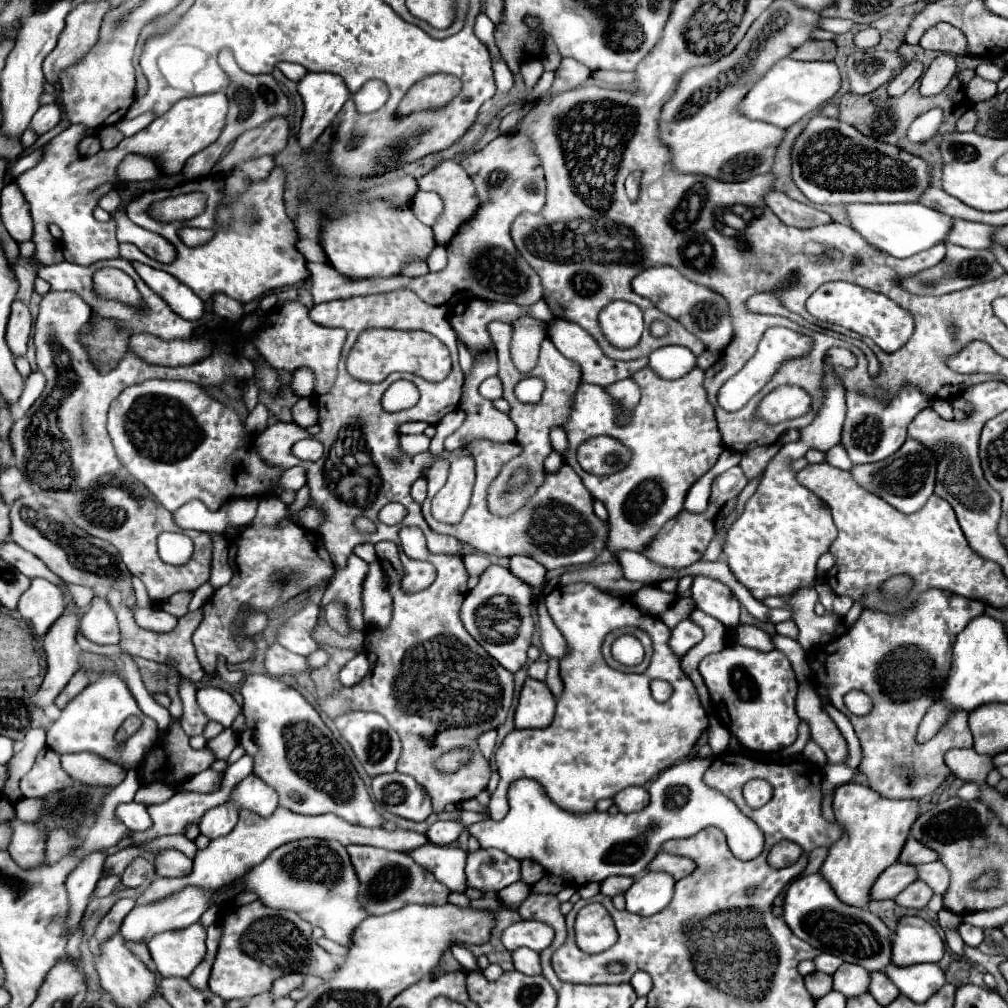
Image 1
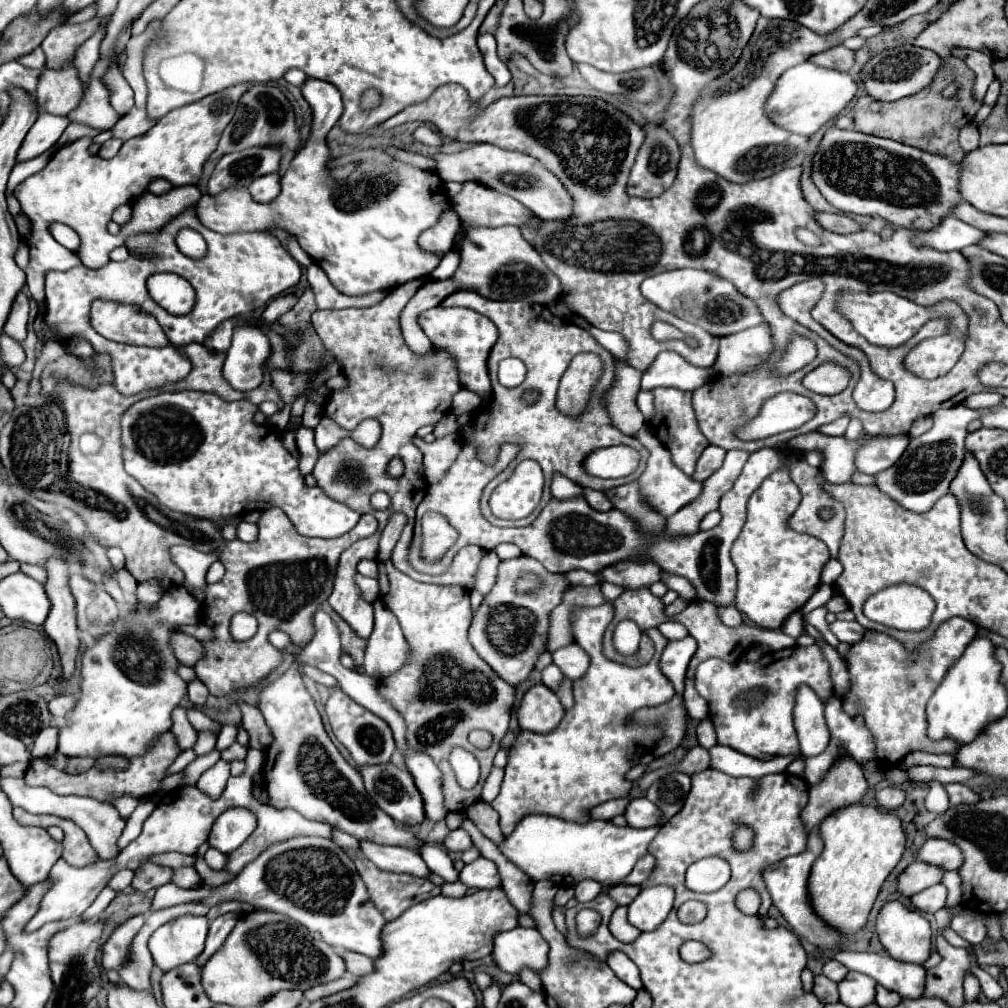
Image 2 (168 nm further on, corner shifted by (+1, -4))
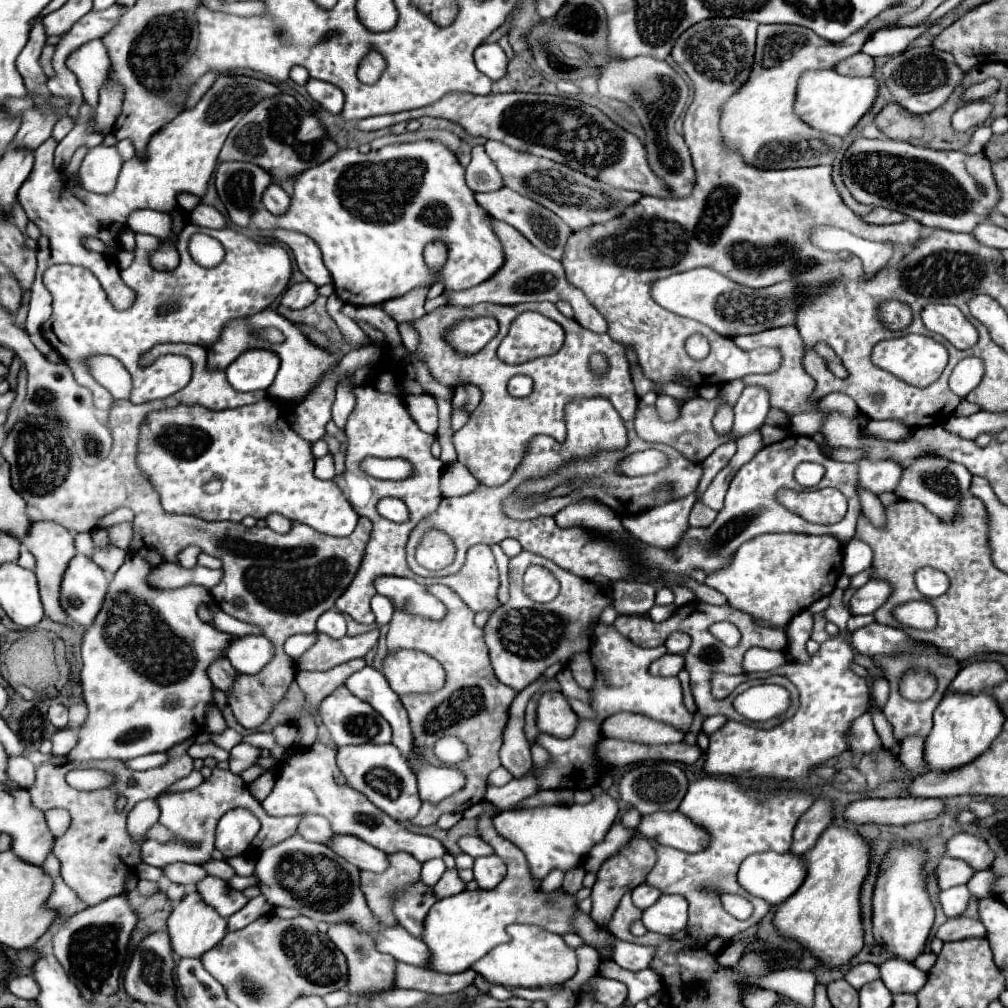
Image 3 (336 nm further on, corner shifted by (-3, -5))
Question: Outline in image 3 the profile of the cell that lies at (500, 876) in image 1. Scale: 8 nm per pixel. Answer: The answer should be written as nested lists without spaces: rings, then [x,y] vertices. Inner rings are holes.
[[[498,855],[478,857],[474,861],[474,879],[482,889],[494,889],[506,877],[506,865]]]

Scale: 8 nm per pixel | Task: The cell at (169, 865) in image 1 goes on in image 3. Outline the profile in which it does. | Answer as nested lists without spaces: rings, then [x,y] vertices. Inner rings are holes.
[[[208,875],[206,879],[202,879],[198,885],[196,885],[196,891],[202,895],[202,899],[212,907],[216,909],[222,917],[230,917],[234,915],[236,911],[240,911],[248,899],[244,897],[242,891],[232,891],[228,887],[226,881],[218,879],[218,877],[212,877]]]

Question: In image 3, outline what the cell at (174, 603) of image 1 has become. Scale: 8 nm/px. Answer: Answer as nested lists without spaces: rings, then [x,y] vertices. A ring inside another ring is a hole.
[[[128,553],[124,563],[122,563],[122,567],[114,573],[114,577],[110,581],[106,599],[102,603],[102,611],[98,611],[98,617],[94,619],[94,623],[82,635],[82,661],[84,661],[84,667],[82,667],[82,689],[84,689],[84,701],[86,701],[90,713],[88,713],[88,719],[86,719],[84,727],[78,731],[80,739],[78,739],[78,745],[68,753],[68,761],[78,761],[78,763],[92,761],[92,759],[122,759],[122,761],[128,761],[128,759],[134,759],[134,757],[140,757],[140,755],[168,751],[176,743],[186,741],[190,737],[196,737],[198,733],[204,731],[206,711],[214,703],[214,687],[212,687],[206,671],[208,671],[210,663],[214,663],[214,659],[218,659],[218,655],[226,657],[226,649],[236,639],[236,635],[222,633],[216,627],[212,627],[210,623],[200,621],[198,607],[202,603],[206,603],[206,601],[212,601],[212,595],[210,595],[210,591],[206,587],[202,587],[202,585],[188,585],[188,587],[178,587],[178,589],[154,589],[152,585],[148,585],[148,579],[146,579],[152,569],[154,567],[150,563],[146,563],[146,559],[142,559],[140,555]]]

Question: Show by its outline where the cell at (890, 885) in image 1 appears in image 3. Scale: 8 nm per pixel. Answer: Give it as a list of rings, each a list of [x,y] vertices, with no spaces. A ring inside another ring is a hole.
[[[944,857],[938,865],[938,885],[940,889],[950,889],[956,885],[966,885],[976,871],[962,863],[960,859]]]

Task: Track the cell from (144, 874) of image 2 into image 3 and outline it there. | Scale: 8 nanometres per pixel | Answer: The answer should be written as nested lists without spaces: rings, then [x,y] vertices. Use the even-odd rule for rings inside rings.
[[[188,863],[166,865],[164,875],[172,883],[180,883],[180,885],[186,885],[186,887],[194,887],[204,877],[208,877],[208,873],[206,873],[206,869],[202,865],[188,865]]]

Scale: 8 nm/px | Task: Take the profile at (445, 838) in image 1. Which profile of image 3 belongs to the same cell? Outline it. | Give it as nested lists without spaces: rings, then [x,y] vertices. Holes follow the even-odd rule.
[[[468,835],[468,837],[462,837],[460,841],[458,841],[458,845],[460,845],[460,849],[464,851],[464,853],[468,853],[470,857],[482,857],[482,855],[492,855],[494,853],[494,849],[482,839],[482,837],[478,837],[478,835]]]

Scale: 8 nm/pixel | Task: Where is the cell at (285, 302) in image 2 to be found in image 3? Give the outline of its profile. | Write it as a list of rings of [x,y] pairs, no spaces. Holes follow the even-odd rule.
[[[302,281],[302,283],[292,283],[282,293],[280,303],[284,307],[290,307],[290,309],[304,309],[312,301],[316,301],[316,297],[318,297],[318,287],[314,283],[310,283],[310,281]]]

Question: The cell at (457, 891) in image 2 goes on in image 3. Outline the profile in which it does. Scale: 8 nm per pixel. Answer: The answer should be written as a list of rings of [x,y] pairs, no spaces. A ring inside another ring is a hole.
[[[448,869],[442,879],[434,885],[434,893],[436,893],[436,899],[444,899],[444,897],[450,897],[450,895],[456,895],[460,891],[464,891],[466,885],[462,883],[462,879],[458,877],[456,869]]]

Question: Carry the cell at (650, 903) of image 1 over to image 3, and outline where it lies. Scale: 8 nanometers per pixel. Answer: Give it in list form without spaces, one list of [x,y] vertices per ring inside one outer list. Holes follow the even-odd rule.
[[[662,895],[656,905],[644,909],[642,923],[648,931],[662,935],[676,935],[686,929],[688,903],[680,895]]]

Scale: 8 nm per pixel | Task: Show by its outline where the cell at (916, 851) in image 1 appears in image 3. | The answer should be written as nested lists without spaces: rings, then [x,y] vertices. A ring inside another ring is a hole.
[[[972,833],[954,835],[946,845],[946,853],[954,859],[966,861],[976,871],[988,869],[990,863],[994,861],[994,853],[990,851],[990,847],[986,847],[986,839]]]

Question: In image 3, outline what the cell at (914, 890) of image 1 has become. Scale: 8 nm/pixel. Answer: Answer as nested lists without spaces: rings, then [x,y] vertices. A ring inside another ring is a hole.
[[[966,885],[952,887],[952,889],[946,889],[940,893],[940,901],[942,901],[946,917],[956,917],[956,915],[964,913],[970,899],[972,899],[972,893],[968,891]]]

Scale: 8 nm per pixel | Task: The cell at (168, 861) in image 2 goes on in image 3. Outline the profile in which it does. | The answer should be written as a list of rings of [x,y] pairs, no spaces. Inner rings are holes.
[[[208,861],[208,863],[204,863],[202,865],[210,875],[214,875],[214,877],[220,877],[220,879],[224,879],[224,881],[228,881],[228,879],[232,879],[236,873],[234,873],[234,869],[226,863],[226,861]]]

